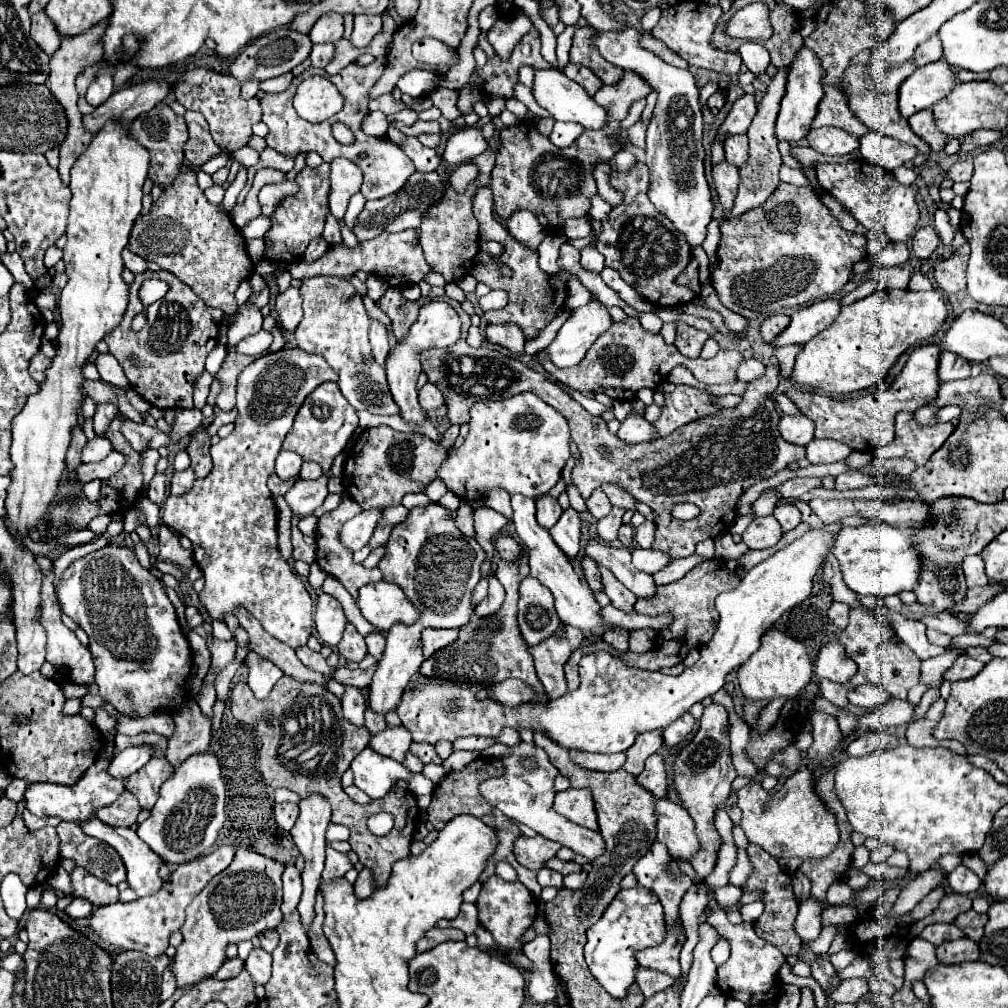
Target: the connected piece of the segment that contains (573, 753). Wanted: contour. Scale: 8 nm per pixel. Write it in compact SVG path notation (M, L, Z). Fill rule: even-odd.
M570 749L570 759L586 769L592 769L592 771L618 771L624 761L626 761L626 755L624 753L612 753L612 755L594 755L594 753L586 753L586 751L580 751L580 749Z

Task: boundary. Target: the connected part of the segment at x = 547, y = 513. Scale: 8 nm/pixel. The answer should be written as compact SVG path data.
M542 495L538 501L536 501L536 521L538 525L542 525L544 529L550 529L556 525L558 517L562 515L562 509L558 505L558 501L550 495Z

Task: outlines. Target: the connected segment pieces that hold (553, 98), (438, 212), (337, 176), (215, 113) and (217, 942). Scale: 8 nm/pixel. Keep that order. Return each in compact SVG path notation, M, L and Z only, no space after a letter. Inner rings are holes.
M540 69L536 71L536 77L534 77L534 89L532 93L536 91L536 101L540 107L548 109L550 115L556 119L556 121L572 121L572 123L578 123L582 125L584 129L604 129L608 127L608 113L602 105L598 105L582 85L570 81L562 71L558 69Z
M486 149L482 155L478 155L472 163L478 165L478 177L468 185L468 189L464 193L456 193L452 189L452 185L446 185L446 191L442 195L442 199L434 205L428 207L428 211L422 215L422 223L418 229L418 243L424 251L424 257L428 261L428 265L432 267L432 271L440 273L446 283L458 281L460 277L464 277L470 267L472 261L478 253L478 221L472 213L472 195L474 191L482 185L488 185L490 181L490 169L494 167L494 159L496 159L496 151Z
M334 159L330 165L330 211L336 219L342 219L350 197L360 191L364 173L348 159Z
M194 67L186 71L184 79L174 89L176 101L184 105L188 111L198 111L208 121L212 139L220 145L222 151L232 153L244 145L248 145L252 137L252 125L262 119L262 109L258 97L242 99L240 97L240 85L234 79L226 79L226 75L206 69L206 67Z
M240 847L226 871L218 873L218 877L194 897L186 909L186 921L182 925L184 941L176 947L176 957L172 961L176 989L196 985L214 975L224 963L224 949L228 943L252 939L262 931L276 929L282 921L282 871L282 863Z

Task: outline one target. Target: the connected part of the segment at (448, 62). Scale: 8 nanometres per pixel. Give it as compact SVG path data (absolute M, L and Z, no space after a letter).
M425 37L415 43L412 47L412 54L419 62L433 66L452 67L458 63L458 55L452 53L450 47L431 37Z

